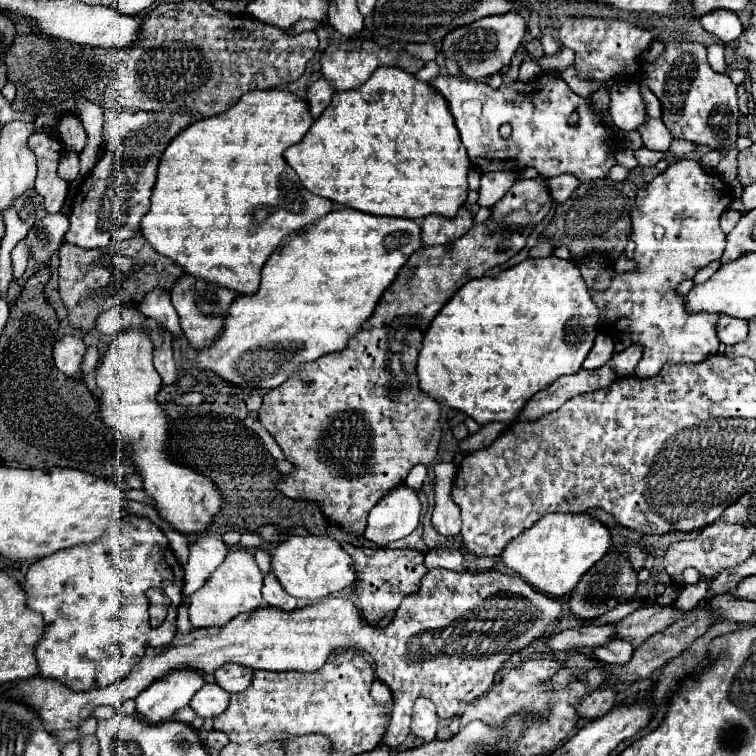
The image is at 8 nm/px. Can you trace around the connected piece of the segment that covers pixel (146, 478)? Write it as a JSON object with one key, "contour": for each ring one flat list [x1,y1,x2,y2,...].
{"contour":[[121,329,111,343,103,363,97,369,97,385,101,389,101,419,105,425,117,431,117,435,129,443,133,451,133,463,143,477,145,491,155,499,159,515,183,535,197,535,193,529,207,529,213,515,221,509,223,499,211,479,199,475,183,465,177,465,167,449,167,421,155,395,161,389,161,377,153,367,153,341,149,331]]}

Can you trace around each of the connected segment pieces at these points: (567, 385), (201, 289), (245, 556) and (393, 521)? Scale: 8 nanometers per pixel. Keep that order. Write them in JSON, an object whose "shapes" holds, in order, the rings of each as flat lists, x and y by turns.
{"shapes":[[[605,363,603,367,593,369,593,371,581,369,575,375,563,375,551,387,539,391,531,401,527,401,525,409,521,411,519,421,539,419,541,415,559,409,565,401,569,401,575,395,591,393,591,391,611,385,615,381,615,377,617,377,615,369,609,363]],[[187,273,183,277,179,277,179,281,175,281,175,285,171,289,171,301,179,313,181,329,195,349,207,347,223,331,225,313,227,313,229,305,233,303,235,295,237,293,231,289,225,289,221,285,215,285,211,281,205,281,205,279,187,275]],[[231,549,225,561,207,577,201,589,191,595,189,619,193,627,223,627,241,613,251,613,261,603,263,573,259,571,255,557,247,549]],[[401,485,371,509,367,517,365,539,377,547,387,547,387,543,399,541,415,531,419,515,419,495,407,485]]]}

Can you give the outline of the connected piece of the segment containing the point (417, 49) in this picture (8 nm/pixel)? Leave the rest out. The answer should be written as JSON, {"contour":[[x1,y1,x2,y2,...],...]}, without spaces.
{"contour":[[411,43,407,45,407,49,411,49,411,53,415,53,415,57,423,57,423,61,433,61,437,57,437,47,433,43]]}

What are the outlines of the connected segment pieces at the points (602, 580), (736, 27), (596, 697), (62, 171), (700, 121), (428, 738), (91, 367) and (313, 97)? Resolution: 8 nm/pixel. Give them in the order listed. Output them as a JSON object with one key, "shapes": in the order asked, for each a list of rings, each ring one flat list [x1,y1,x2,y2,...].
{"shapes":[[[611,549,599,563,595,563,581,577,581,581,569,595,569,607,577,619,589,621,589,619,599,617,599,611,607,613,607,611,615,609,617,605,631,601,635,597,635,591,637,591,637,573,631,569,627,557,623,557,615,549]],[[721,9,721,11,707,13,705,17,699,19,699,23,705,31,715,35,723,43,731,43,743,33,743,25,733,11,723,11]],[[597,687,595,691,591,691,579,705,579,715,585,719,585,721,591,721,595,717,601,717,603,713,611,711,617,701,615,701,615,695,617,695,617,689,613,687]],[[69,151,69,153,65,153,65,155,61,157,57,175,59,175,63,181,71,183,71,181,77,177,77,173,79,173,79,155,73,153,73,151]],[[673,41,665,45,665,51,653,61,643,63,639,73,639,83,649,87,659,103,663,117,661,121,671,131,673,139,687,139,695,145,705,145,715,151,725,151,717,165,717,173,725,183,731,183,737,177,737,125,739,125,739,107,737,107,737,87,733,81,715,73,707,63,707,49,701,43]],[[419,697,413,706,410,729,412,734,429,743,436,738,439,717,435,705,425,697]],[[90,346,84,355,82,362,82,372,86,376,95,371,100,360,100,353,96,347]],[[321,77,319,81,315,81,315,83,309,87,309,91,307,91,307,101,309,101,311,113,313,113,315,119,317,119,317,117,323,113,323,109,331,103,333,93,335,93,335,89,333,89,331,81,327,81,325,77]]]}

